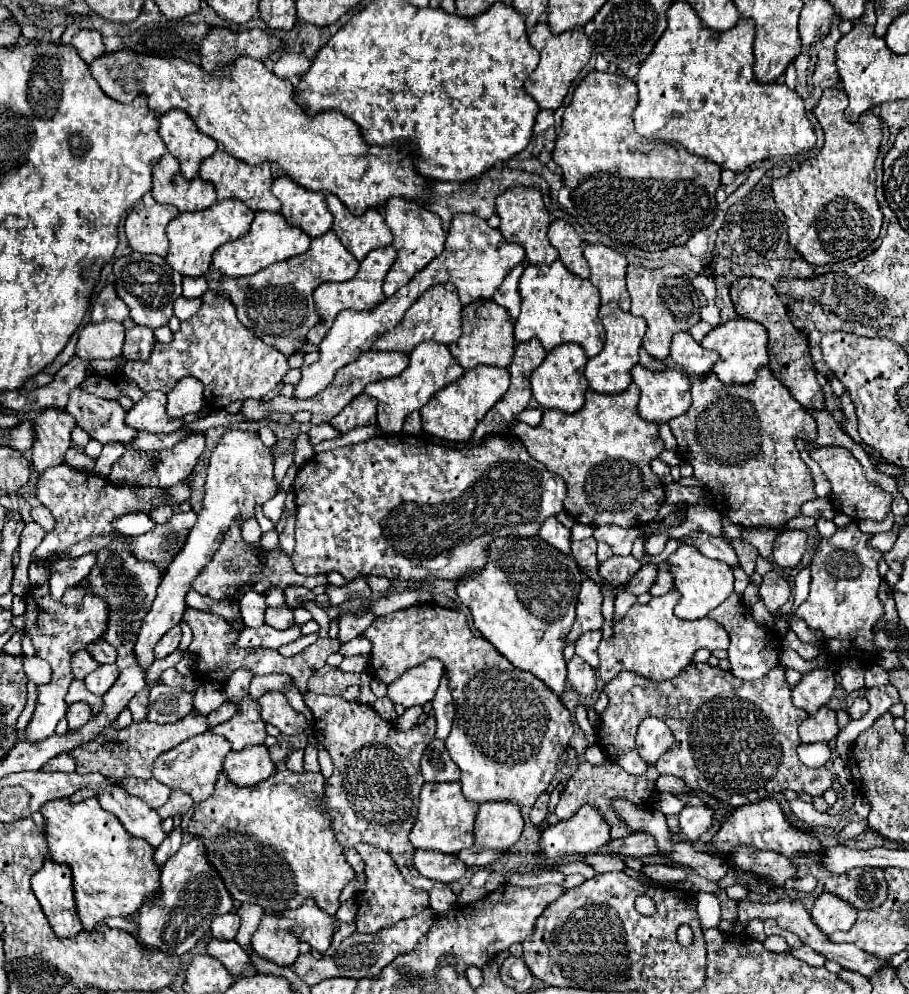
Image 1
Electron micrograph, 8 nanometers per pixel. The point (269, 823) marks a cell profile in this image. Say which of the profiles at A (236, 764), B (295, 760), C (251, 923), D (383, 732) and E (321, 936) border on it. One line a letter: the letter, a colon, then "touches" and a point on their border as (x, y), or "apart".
A: touches (246, 785)
B: touches (294, 771)
C: touches (257, 905)
D: touches (330, 816)
E: touches (313, 901)

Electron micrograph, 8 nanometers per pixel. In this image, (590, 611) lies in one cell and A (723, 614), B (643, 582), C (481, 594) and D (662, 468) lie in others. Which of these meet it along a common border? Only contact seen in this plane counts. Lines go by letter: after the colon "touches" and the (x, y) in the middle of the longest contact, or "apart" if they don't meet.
A: apart
B: apart
C: touches (574, 611)
D: apart

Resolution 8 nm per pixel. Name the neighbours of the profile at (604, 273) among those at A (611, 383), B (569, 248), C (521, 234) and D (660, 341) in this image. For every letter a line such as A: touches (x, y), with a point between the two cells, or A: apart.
A: touches (617, 305)
B: touches (586, 261)
C: apart
D: touches (627, 289)

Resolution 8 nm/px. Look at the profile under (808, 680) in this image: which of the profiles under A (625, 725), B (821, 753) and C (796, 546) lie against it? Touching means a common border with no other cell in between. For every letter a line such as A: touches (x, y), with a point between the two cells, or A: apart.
A: touches (796, 705)
B: apart
C: apart

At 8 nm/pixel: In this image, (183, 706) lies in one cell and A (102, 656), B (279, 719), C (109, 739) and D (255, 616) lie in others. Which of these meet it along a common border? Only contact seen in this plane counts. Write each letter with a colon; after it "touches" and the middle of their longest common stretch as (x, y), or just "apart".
A: apart
B: apart
C: touches (170, 722)
D: apart

